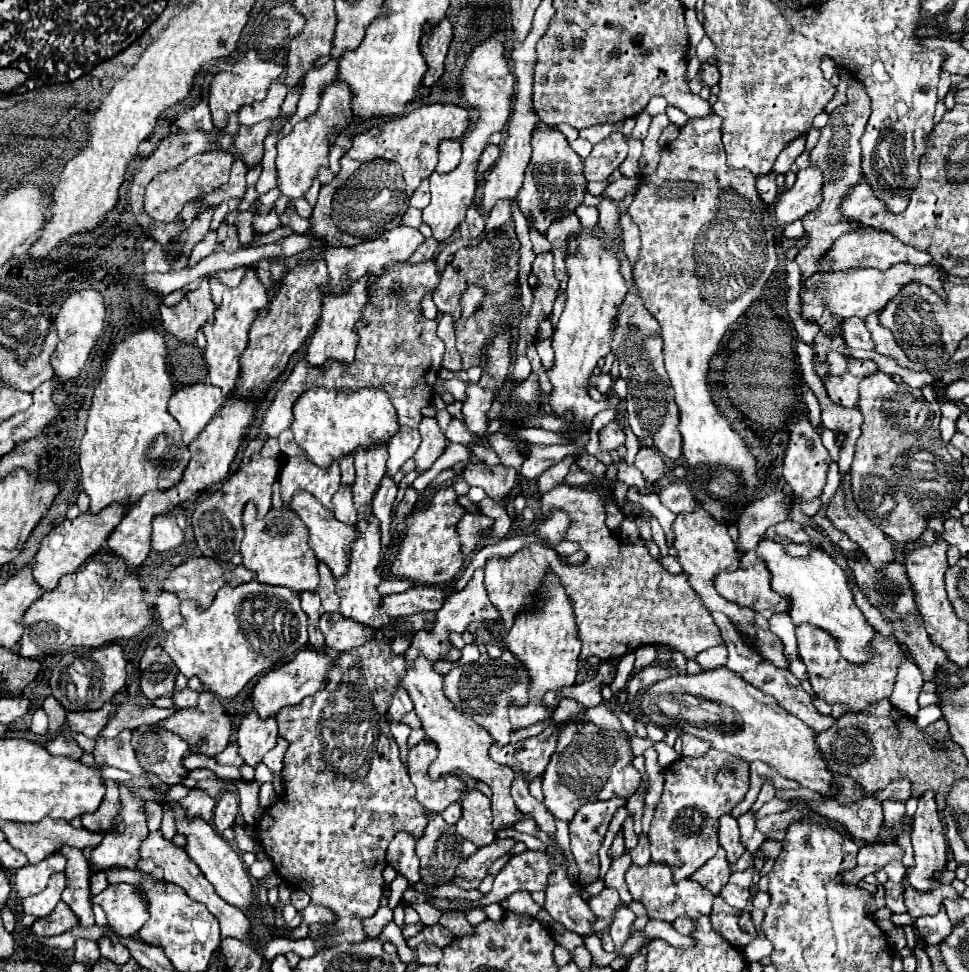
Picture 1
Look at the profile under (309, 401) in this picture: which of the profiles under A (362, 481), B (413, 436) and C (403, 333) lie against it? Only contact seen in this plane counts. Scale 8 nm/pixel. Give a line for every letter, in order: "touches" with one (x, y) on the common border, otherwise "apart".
A: touches (368, 446)
B: touches (394, 434)
C: touches (347, 390)

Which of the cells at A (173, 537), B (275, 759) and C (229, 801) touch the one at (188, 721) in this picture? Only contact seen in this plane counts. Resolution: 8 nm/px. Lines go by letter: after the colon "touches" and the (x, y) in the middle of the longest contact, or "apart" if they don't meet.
A: apart
B: apart
C: apart

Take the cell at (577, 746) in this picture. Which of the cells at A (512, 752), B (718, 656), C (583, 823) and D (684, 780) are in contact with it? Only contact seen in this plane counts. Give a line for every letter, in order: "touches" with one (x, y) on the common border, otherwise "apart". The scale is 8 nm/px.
A: touches (553, 751)
B: apart
C: touches (596, 800)
D: apart

